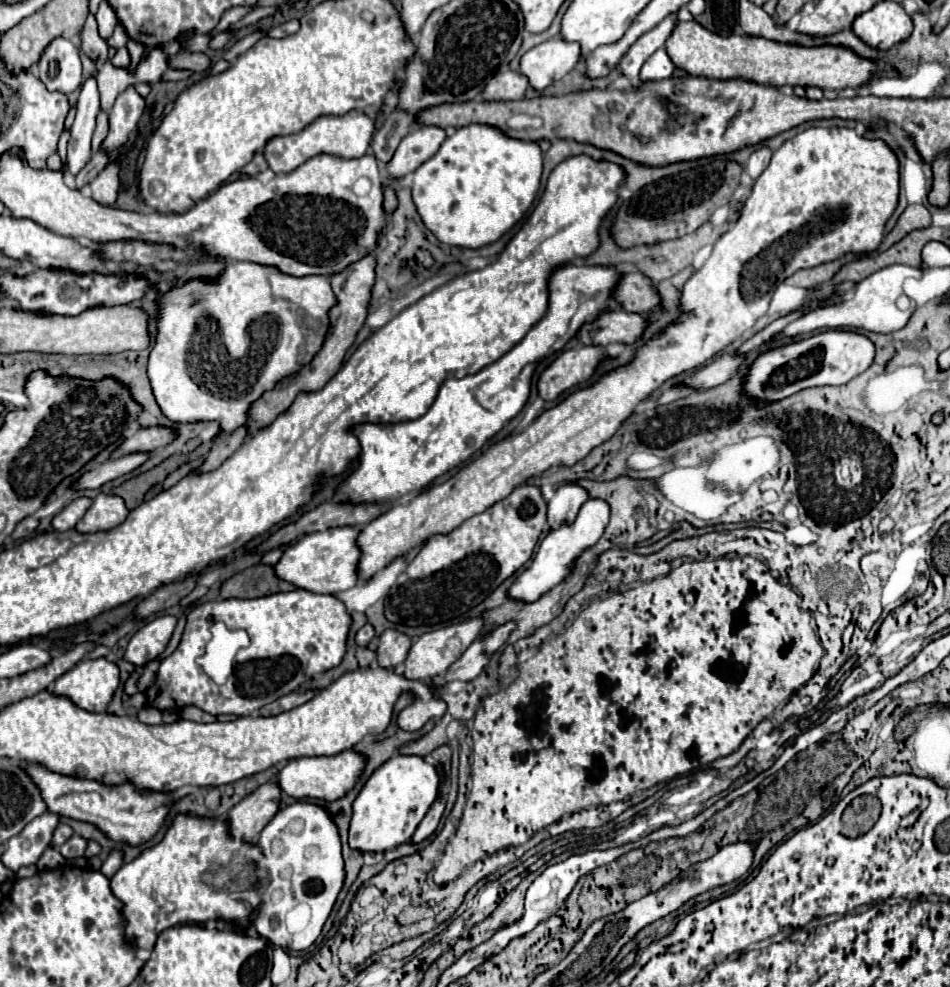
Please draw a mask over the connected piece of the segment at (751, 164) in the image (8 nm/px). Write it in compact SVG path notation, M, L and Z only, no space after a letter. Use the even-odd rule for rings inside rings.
M759 146L759 148L749 156L749 160L747 160L747 164L745 164L745 172L747 172L751 178L759 178L761 172L763 172L763 170L769 166L769 162L771 162L771 154L773 154L771 148Z

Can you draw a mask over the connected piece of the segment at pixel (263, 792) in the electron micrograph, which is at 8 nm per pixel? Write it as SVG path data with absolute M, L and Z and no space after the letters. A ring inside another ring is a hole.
M267 782L259 786L253 794L243 798L231 812L229 812L229 822L231 822L231 834L239 840L255 840L263 826L279 812L281 804L281 790L277 782Z

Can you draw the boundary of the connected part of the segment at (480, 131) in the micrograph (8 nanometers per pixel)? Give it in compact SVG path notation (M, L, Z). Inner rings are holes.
M471 124L455 130L435 156L413 172L413 202L423 224L439 242L483 248L511 230L533 206L541 186L541 170L537 142L519 142L493 126Z

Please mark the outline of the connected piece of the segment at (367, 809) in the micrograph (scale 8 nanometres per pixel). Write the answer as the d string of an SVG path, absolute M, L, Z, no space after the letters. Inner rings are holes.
M393 756L371 774L353 802L349 846L359 852L387 852L407 842L431 804L437 800L439 788L441 776L435 766L427 764L419 756Z

